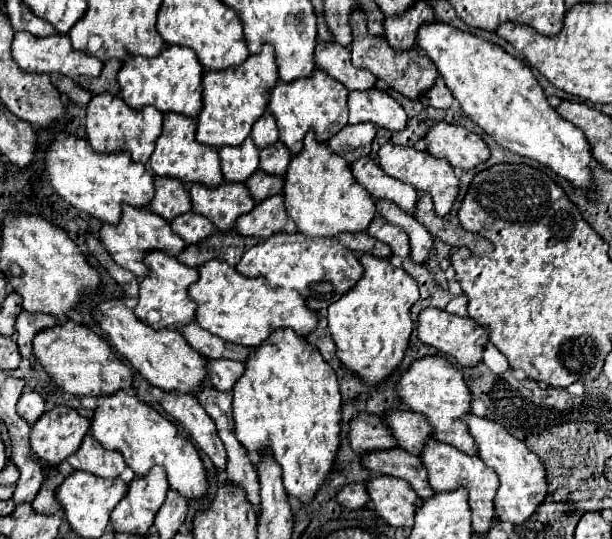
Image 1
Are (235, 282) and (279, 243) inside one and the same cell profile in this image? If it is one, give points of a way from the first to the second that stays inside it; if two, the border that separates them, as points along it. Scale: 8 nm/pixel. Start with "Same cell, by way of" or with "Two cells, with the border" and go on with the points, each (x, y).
Two cells, with the border (236, 267), (236, 270), (244, 276), (249, 276), (250, 278), (265, 277), (269, 286), (274, 288), (274, 290), (287, 290)

